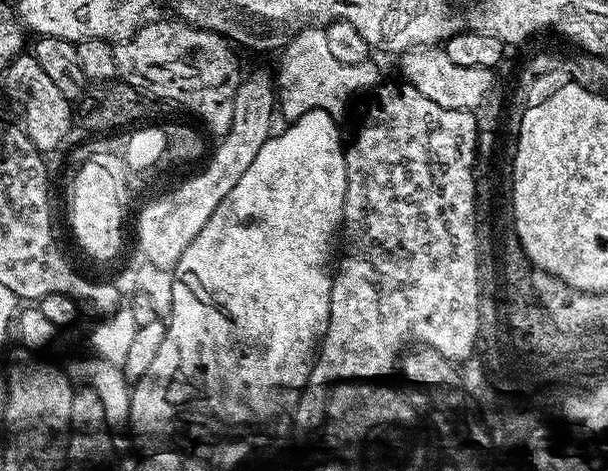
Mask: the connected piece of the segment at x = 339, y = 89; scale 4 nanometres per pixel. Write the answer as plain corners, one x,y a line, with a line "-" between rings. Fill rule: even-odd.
307,28
298,31
284,47
286,55
282,58
278,85
278,102
280,114
291,122
312,110
325,110
335,120
341,119
350,96
360,90
369,91
381,79
379,68
372,60
356,65
342,65
328,49
325,29
-
380,76
380,77
379,77

